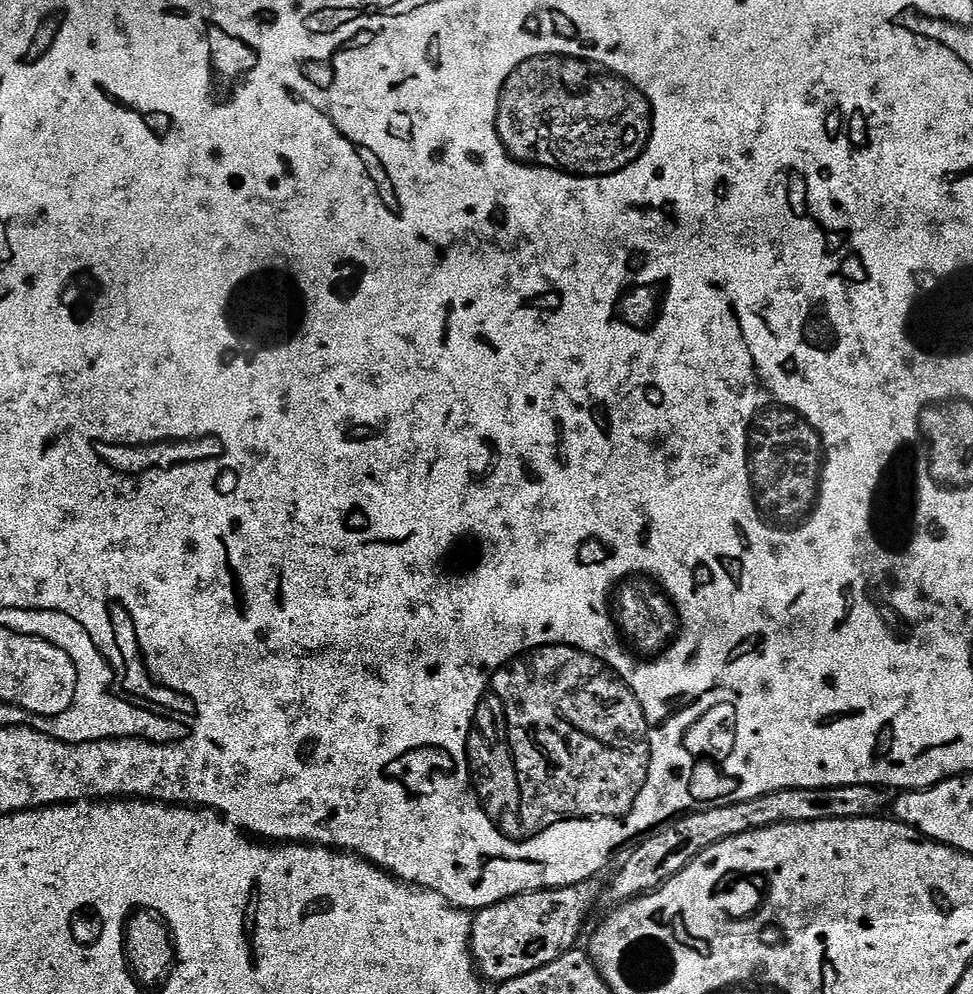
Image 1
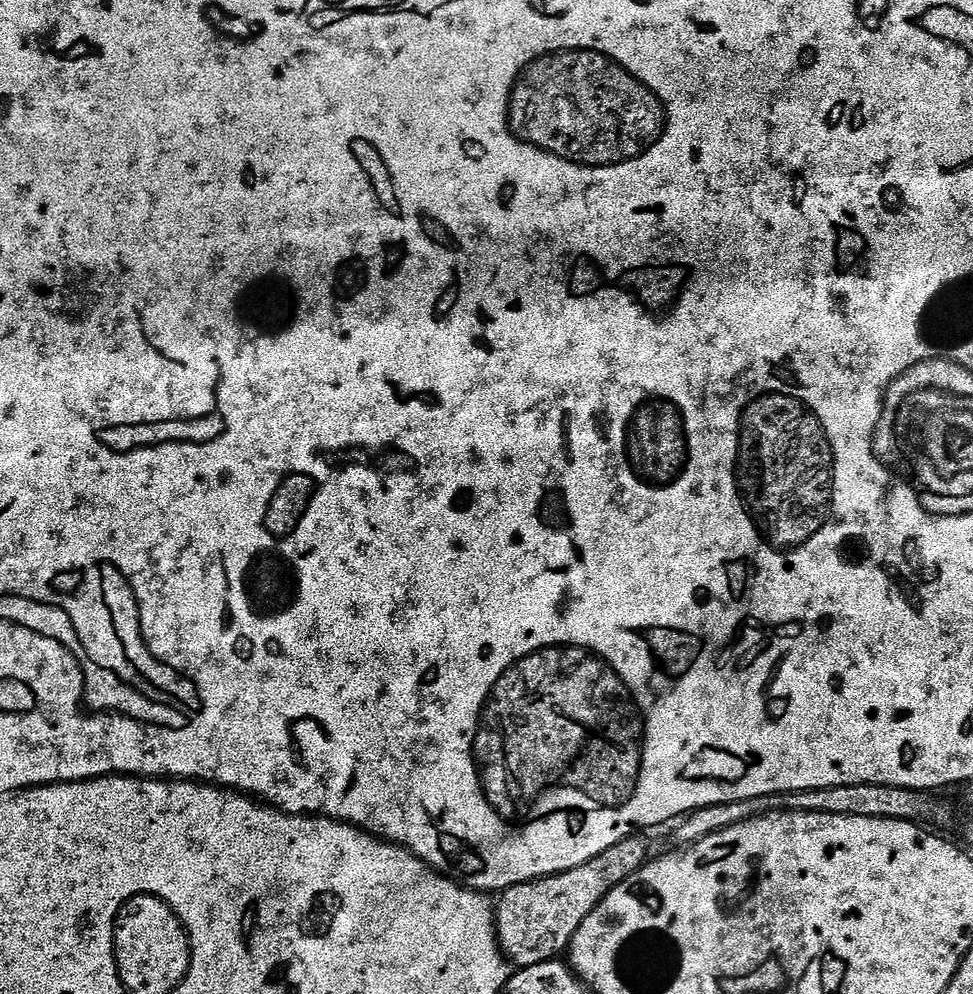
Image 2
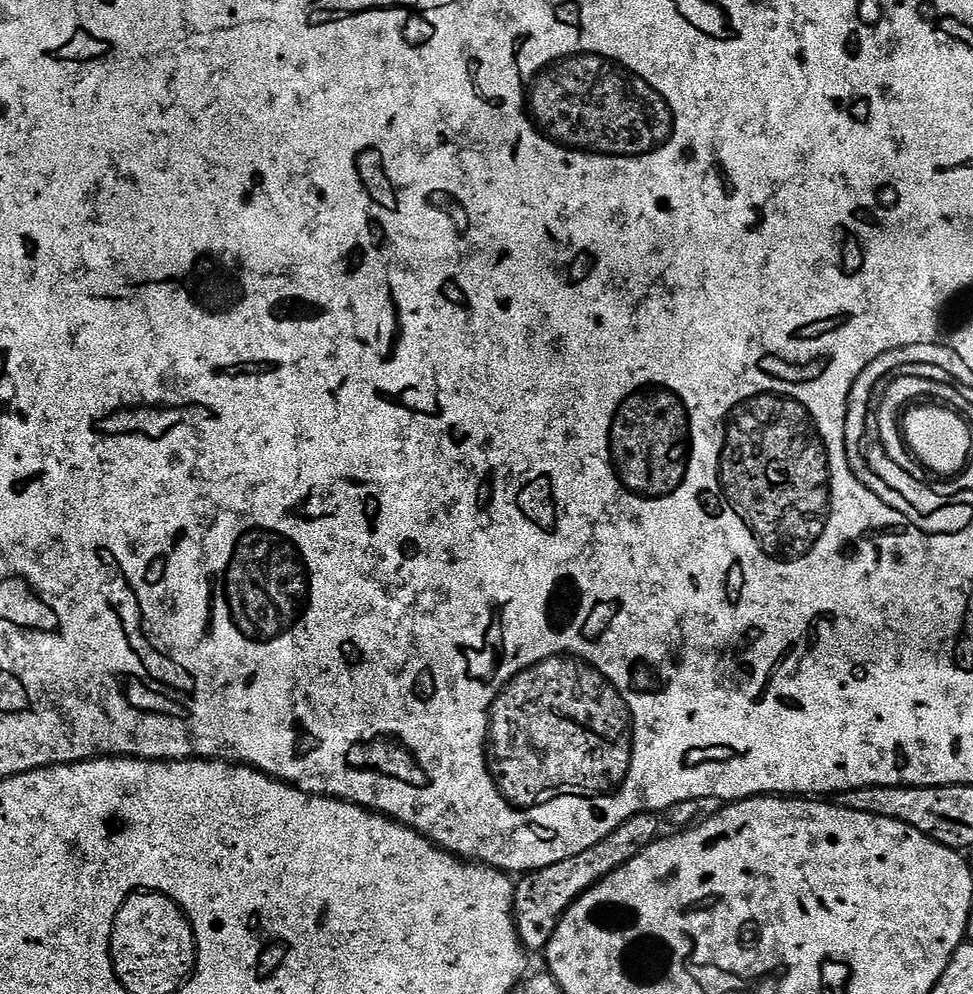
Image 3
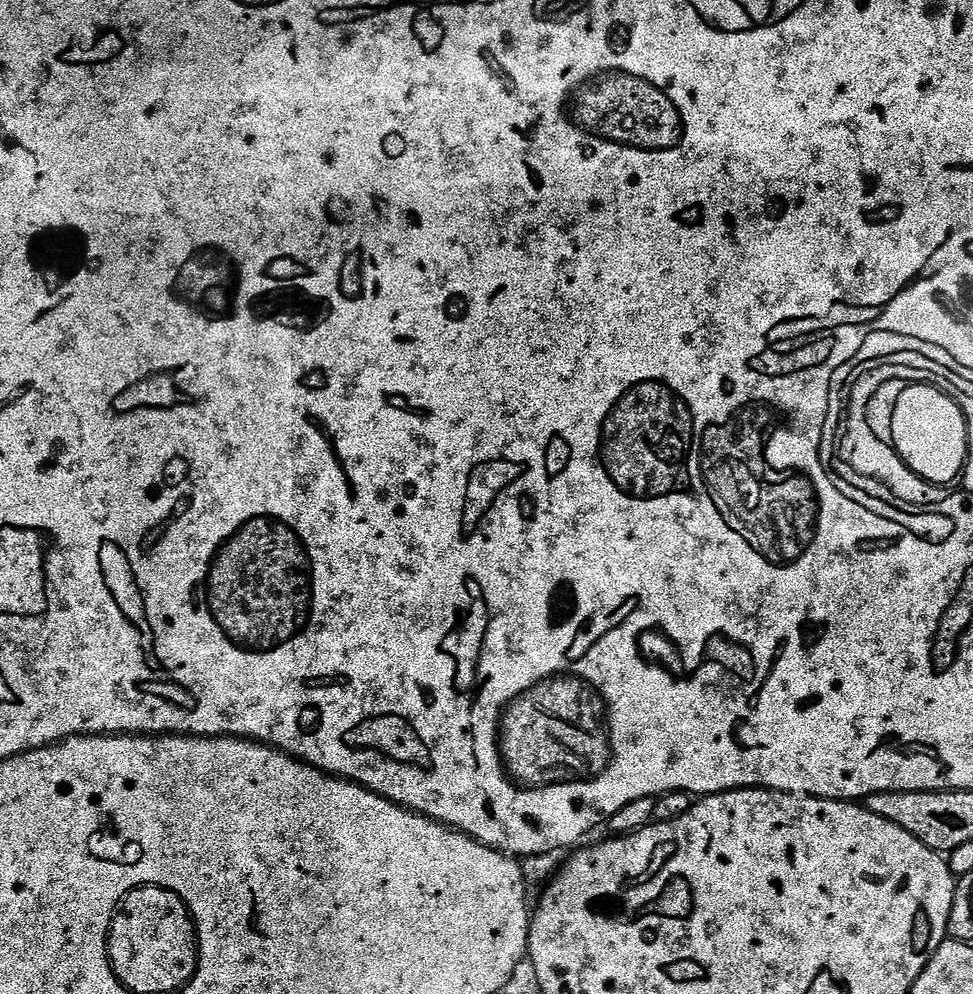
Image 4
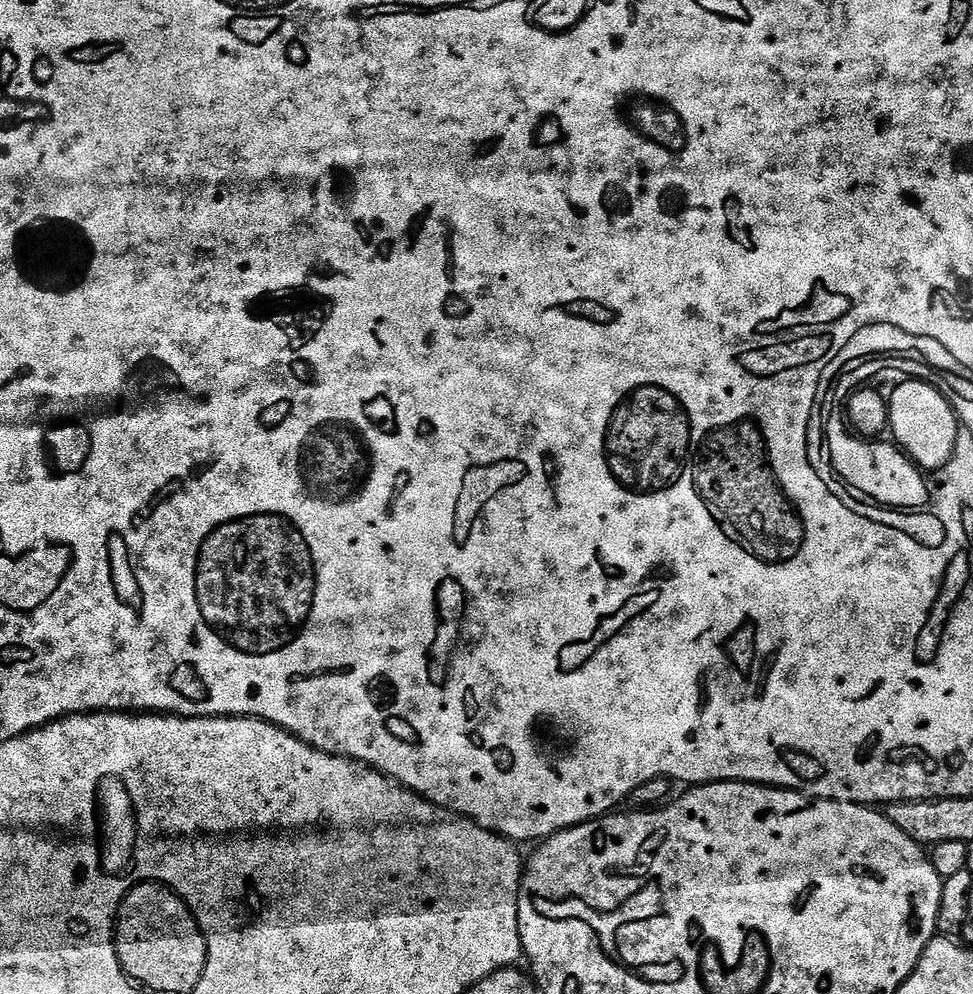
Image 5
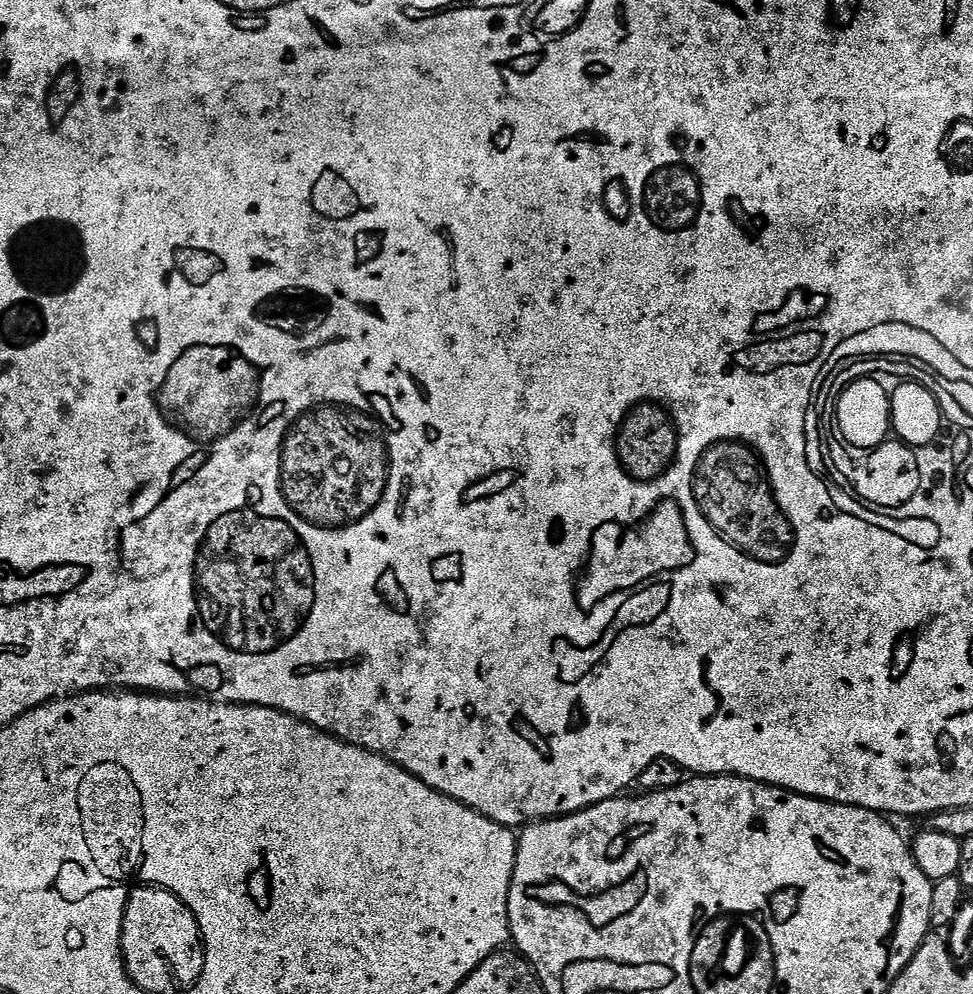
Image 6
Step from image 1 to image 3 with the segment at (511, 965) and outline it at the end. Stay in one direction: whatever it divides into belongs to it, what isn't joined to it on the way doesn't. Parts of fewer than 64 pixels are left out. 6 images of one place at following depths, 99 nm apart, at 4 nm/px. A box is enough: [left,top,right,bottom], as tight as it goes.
[512,813,658,953]

